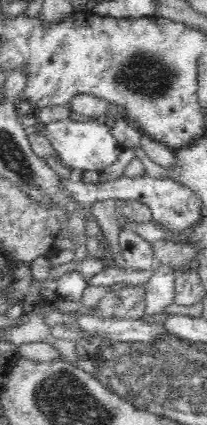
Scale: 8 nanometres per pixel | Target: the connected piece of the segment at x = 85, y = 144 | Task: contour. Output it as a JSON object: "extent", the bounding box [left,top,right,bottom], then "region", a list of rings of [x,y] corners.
{"extent":[43,118,123,172],"region":[[[70,118],[50,122],[43,128],[44,137],[50,141],[56,151],[60,161],[72,169],[84,171],[101,172],[103,168],[110,166],[118,160],[123,149],[122,144],[118,143],[118,138],[112,134],[111,121],[100,119],[99,122],[74,122]]]}

